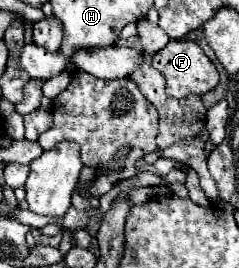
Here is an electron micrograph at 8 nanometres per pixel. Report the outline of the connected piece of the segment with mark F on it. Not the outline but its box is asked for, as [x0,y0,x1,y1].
[151,40,219,98]

